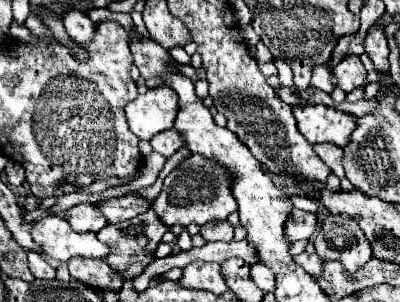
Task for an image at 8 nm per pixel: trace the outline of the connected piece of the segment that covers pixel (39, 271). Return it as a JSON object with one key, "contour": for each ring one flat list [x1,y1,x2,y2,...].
{"contour":[[27,252,29,268,35,278,55,278,55,268,49,266,39,252]]}

